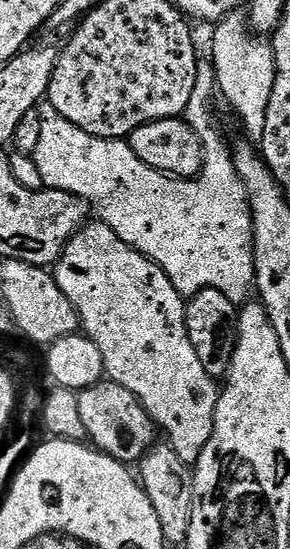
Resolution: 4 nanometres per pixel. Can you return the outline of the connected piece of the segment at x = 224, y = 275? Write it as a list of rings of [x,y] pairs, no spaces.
[[[210,56],[199,57],[196,64],[196,88],[192,88],[192,100],[188,100],[184,115],[186,123],[194,129],[196,136],[200,136],[204,148],[202,171],[194,178],[176,178],[144,164],[144,160],[132,152],[129,141],[97,138],[76,128],[76,124],[64,120],[64,116],[52,108],[49,100],[43,101],[40,106],[43,120],[40,144],[32,157],[46,188],[83,198],[100,221],[108,224],[108,228],[112,228],[112,232],[124,240],[124,244],[136,248],[136,252],[155,262],[166,273],[168,280],[172,280],[176,292],[180,292],[183,298],[189,300],[208,288],[216,288],[216,292],[224,292],[228,300],[242,304],[251,297],[256,286],[254,217],[248,188],[236,170],[231,143],[226,143],[221,132],[214,127],[214,98],[218,97],[214,59]]]

